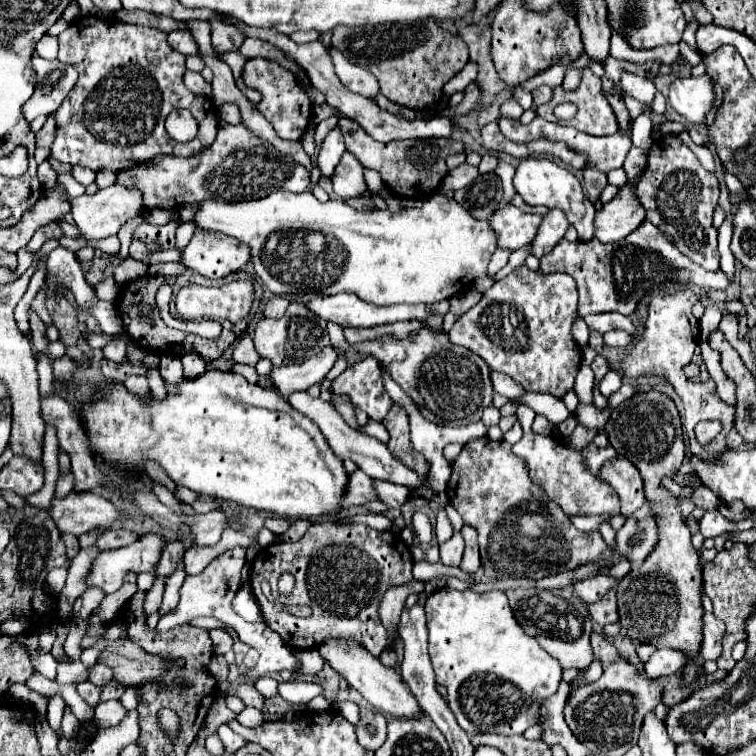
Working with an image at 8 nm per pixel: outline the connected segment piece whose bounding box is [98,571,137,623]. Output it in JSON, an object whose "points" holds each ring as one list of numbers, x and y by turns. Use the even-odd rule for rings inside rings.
{"points":[[129,572,122,587,104,598,98,608,103,621,110,623,116,620,118,611,121,611,123,605,137,592,136,581,137,573]]}

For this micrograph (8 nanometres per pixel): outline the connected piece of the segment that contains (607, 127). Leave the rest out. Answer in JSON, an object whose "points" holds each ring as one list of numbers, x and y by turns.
{"points":[[584,69,584,79,582,85,568,93,562,87,554,89,554,97,550,103,540,105,536,109,536,115,546,119,546,121,556,121,554,117,554,107,558,103,574,103,578,107,574,119,566,121,568,125,576,127,578,131,584,131,588,135,614,135,618,131,618,121,616,115,612,113,612,107,604,103,604,97,600,93,600,77,592,73,592,69]]}

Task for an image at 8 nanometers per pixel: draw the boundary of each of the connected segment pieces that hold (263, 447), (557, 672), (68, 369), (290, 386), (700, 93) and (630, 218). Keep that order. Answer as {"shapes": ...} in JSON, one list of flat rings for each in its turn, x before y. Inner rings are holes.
{"shapes":[[[206,371,204,375,200,375,196,379,184,379,176,387,180,389,178,395,168,395,164,401,154,401,152,397,148,397,148,403,142,401,140,397,130,395,122,383,112,383,110,387,106,387,104,399,100,399,96,405,84,405,82,413,80,413,84,423,86,423,86,429,88,429,90,449,94,453,98,453,100,457,104,457,106,461,118,463,120,469,130,471,130,473,136,473,138,467,140,467,140,471,144,471,146,459,154,459,166,469,166,473,170,475,172,481,176,481,176,483,180,483,180,485,184,485,190,491,200,493,200,495,210,495,210,497,218,497,218,499,224,499,224,501,230,501,236,505,270,511,270,513,276,513,280,517,300,517,300,519,304,519,304,517,330,517,330,519,334,519,334,523,348,523,346,517,336,517,342,511,340,501,342,501,344,489,348,485,348,473,346,473,342,461,334,455,334,451,326,443,326,439,324,439,319,428,308,417,292,409,280,395,266,391,260,385,252,385,242,375,236,375,230,371]],[[440,587,436,589,434,593,428,595,426,599,426,621,428,621,428,637,430,637,430,661,432,661,432,667,434,667,434,673,436,673,436,683,438,685,444,685,446,691,448,691,448,705,452,709,452,713,456,715,458,719,458,725,468,733,498,733,498,735,522,735,528,727,532,727,534,723,538,723,538,709,540,709,540,701,544,697,550,697,552,693,556,693,558,685,560,685,560,679,562,679,562,667,560,663,550,657,534,637,528,637,520,625,516,623,516,619,512,617,512,609,508,605,508,599,506,599,506,593,504,591,486,591,486,593,476,593,472,589,468,591,456,591,452,587]],[[58,357,52,361,52,371,54,371,54,379,56,381,62,381,70,383,74,381,74,370,76,365,70,357]],[[328,345,314,359,308,359,300,365,276,367,268,373,268,377,272,381,272,387,280,395,290,395,294,391,306,391,314,383,322,381,334,363,336,363,336,351]],[[676,77,670,83,668,101,678,115,694,125,702,125,704,115,712,109,714,103,710,77]],[[624,185,610,203,604,203,602,209,596,211,594,237,602,243,620,241,630,235,644,219,646,213,634,195,634,189,630,185]]]}

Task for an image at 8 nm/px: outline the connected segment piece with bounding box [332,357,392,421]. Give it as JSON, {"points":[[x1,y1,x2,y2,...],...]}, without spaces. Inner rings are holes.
{"points":[[374,357,346,367,346,371,332,381,332,389,334,395,346,395,352,405,360,407,368,419,374,421,382,421,392,407,392,399,384,391,380,365]]}

